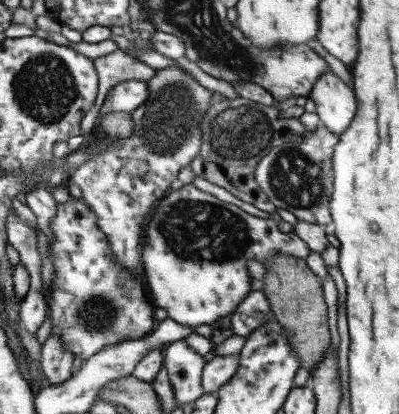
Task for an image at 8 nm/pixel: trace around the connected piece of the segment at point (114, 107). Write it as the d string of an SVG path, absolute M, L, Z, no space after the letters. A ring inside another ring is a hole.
M127 80L115 86L102 107L103 114L134 112L150 98L149 84L144 80Z

